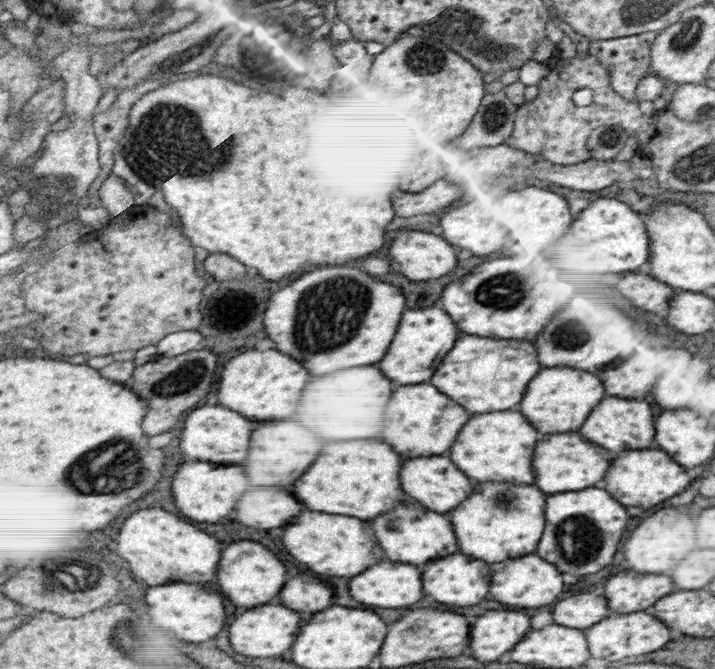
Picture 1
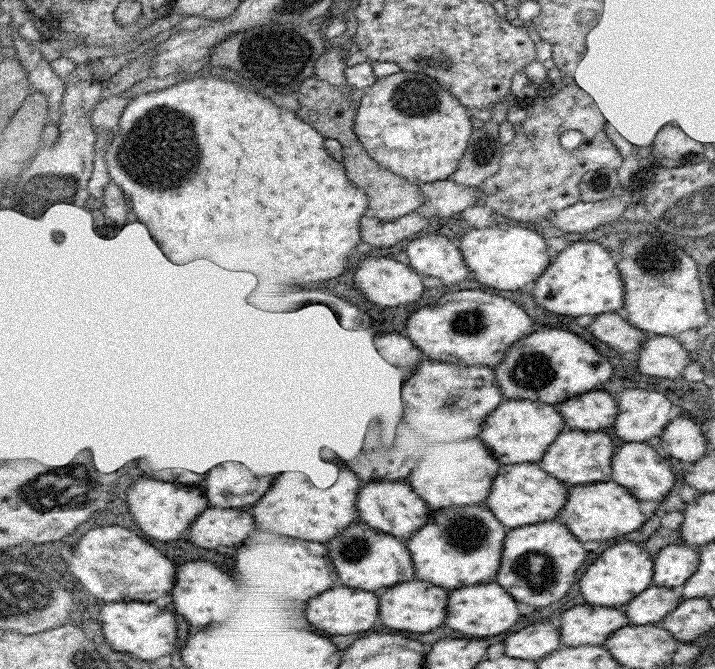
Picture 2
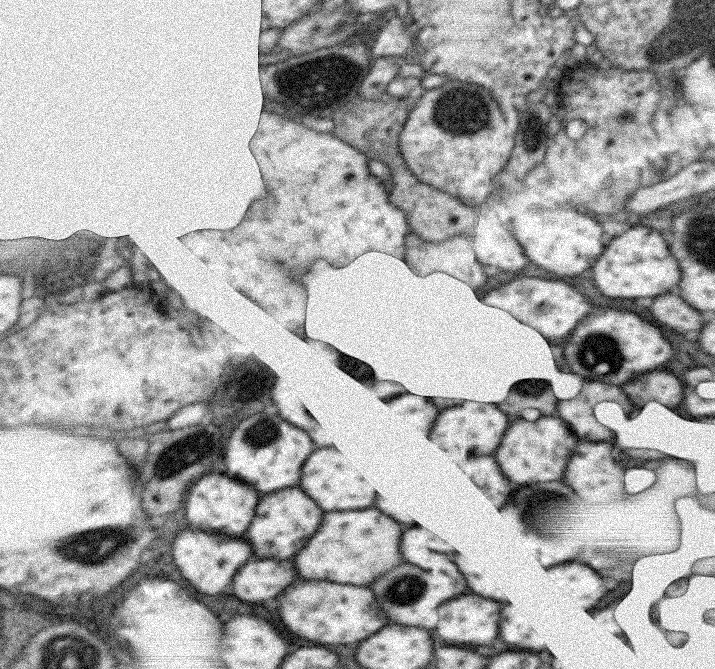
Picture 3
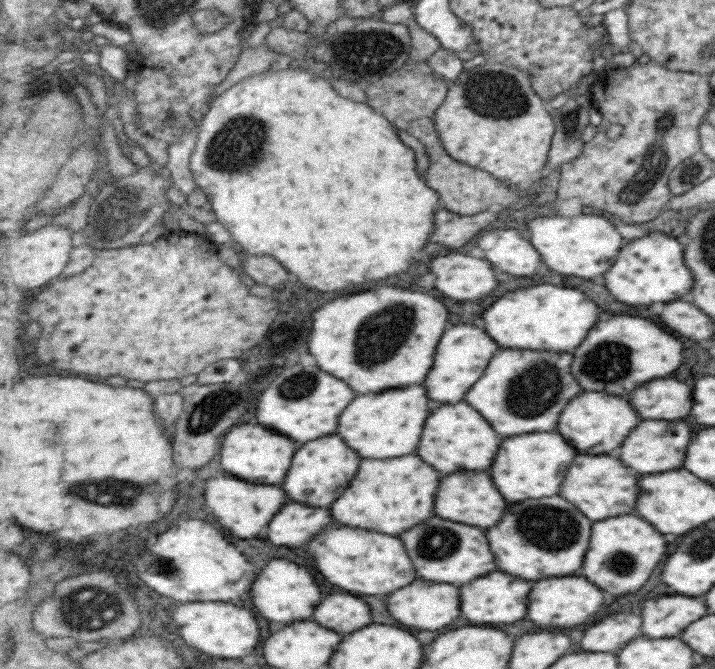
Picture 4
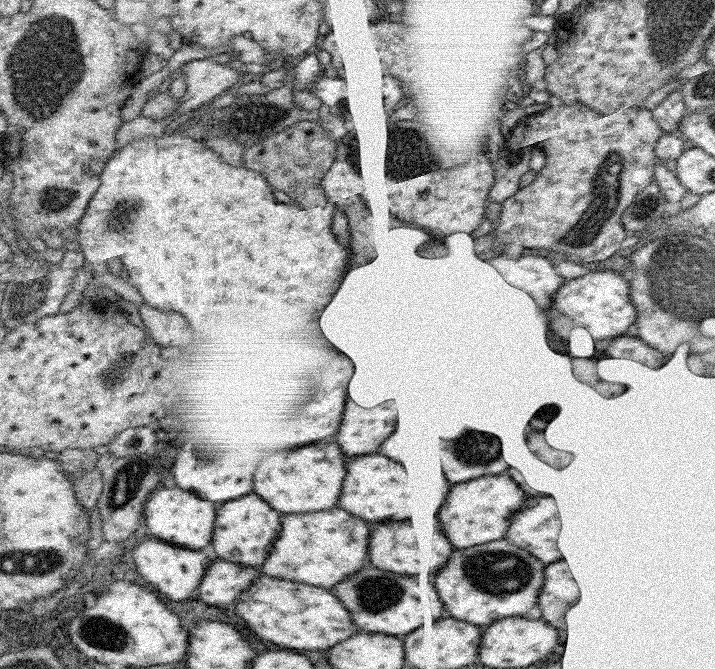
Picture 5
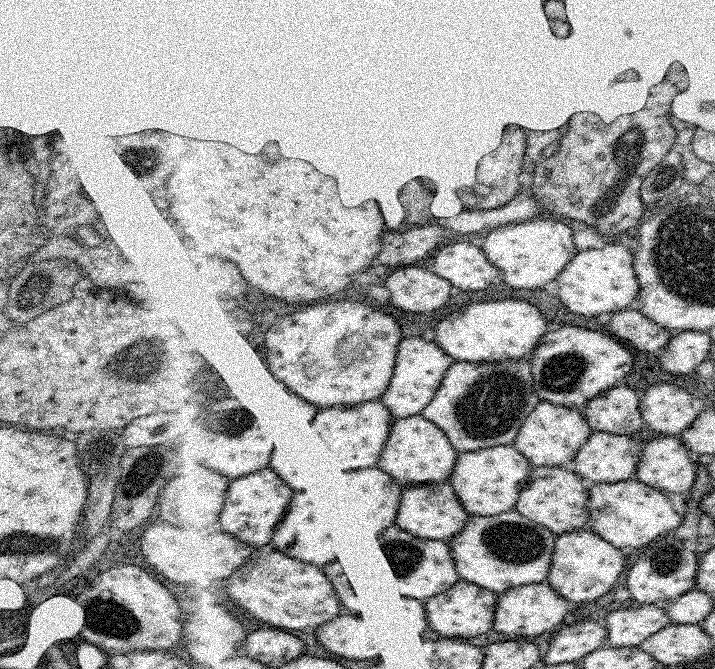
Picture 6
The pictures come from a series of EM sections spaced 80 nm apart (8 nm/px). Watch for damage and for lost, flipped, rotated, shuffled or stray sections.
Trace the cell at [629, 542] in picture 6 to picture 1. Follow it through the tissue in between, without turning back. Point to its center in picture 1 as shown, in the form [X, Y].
[640, 479]

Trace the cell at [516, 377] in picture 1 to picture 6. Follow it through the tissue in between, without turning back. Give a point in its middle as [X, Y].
[483, 406]

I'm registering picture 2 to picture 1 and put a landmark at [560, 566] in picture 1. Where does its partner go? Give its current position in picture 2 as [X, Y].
[519, 600]

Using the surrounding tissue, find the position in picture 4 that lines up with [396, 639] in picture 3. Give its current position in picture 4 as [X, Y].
[429, 596]

